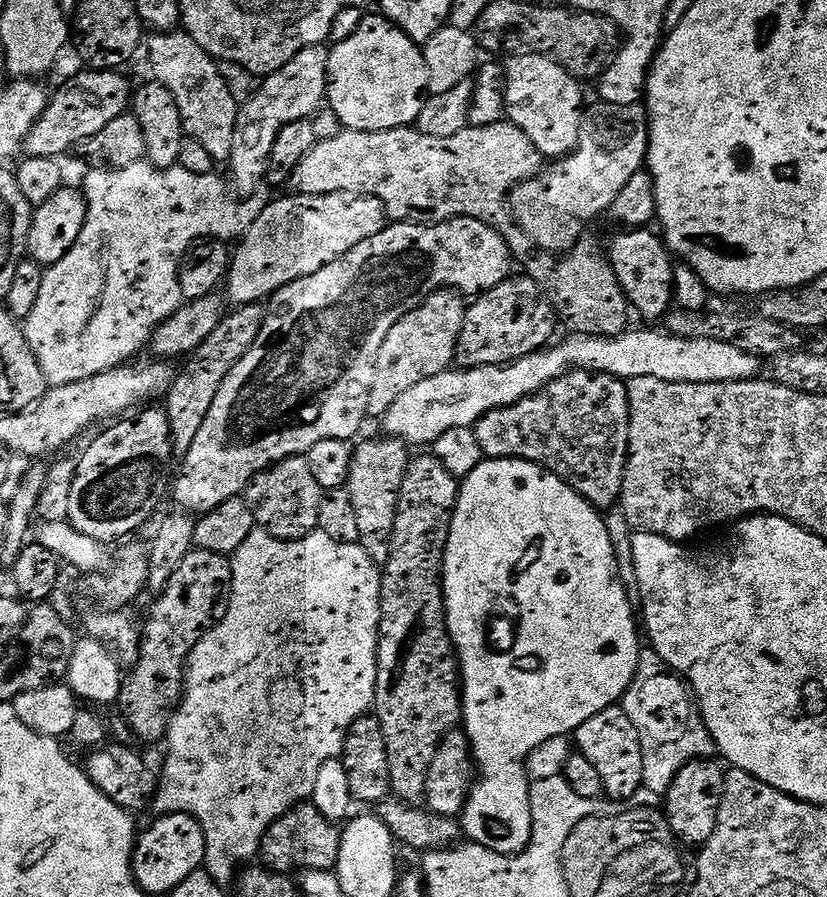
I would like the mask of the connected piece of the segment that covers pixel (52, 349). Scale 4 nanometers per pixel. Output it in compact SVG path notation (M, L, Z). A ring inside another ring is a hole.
M141 162L134 166L126 166L119 169L115 174L96 174L100 176L88 176L82 185L82 193L87 201L88 216L85 218L84 228L81 230L76 244L61 258L57 264L49 267L41 278L41 294L38 296L37 304L33 306L33 312L22 324L22 340L32 347L33 359L39 362L39 368L44 374L45 381L53 387L70 385L74 382L84 381L86 378L97 376L100 373L109 372L111 369L123 367L129 363L138 350L151 341L155 331L183 305L184 299L180 286L180 271L190 246L200 238L218 238L220 240L239 239L248 232L250 226L256 221L259 214L268 203L268 198L262 192L255 193L238 204L231 196L232 192L227 184L214 174L194 174L183 166L175 166L168 170L160 170L152 164Z

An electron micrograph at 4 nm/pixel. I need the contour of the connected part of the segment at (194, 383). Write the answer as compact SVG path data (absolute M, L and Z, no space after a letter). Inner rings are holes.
M259 303L245 304L232 311L236 312L230 313L229 316L227 313L221 319L214 334L191 353L187 361L189 364L181 372L179 369L178 375L172 381L172 389L166 397L166 411L173 452L178 448L186 448L189 451L190 446L194 446L194 438L200 436L202 422L206 422L206 414L210 414L210 406L214 406L214 398L218 398L222 382L232 375L237 365L247 357L250 346L254 346L262 330L266 312Z

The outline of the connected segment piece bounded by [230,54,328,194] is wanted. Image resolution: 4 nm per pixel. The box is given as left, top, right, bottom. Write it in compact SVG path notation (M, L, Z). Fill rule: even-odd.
M301 54L292 59L279 74L268 78L268 92L272 92L272 100L268 100L268 108L272 108L272 136L248 136L248 128L240 128L240 136L234 136L232 147L231 183L235 191L252 194L261 186L264 175L270 172L272 147L278 134L288 124L300 124L307 116L312 116L325 103L328 91L328 66L323 55Z

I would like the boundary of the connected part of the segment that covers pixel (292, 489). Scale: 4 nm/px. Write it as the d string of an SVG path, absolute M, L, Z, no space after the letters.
M303 455L258 473L248 483L242 496L252 511L255 523L276 540L301 540L320 528L320 507L325 497Z

